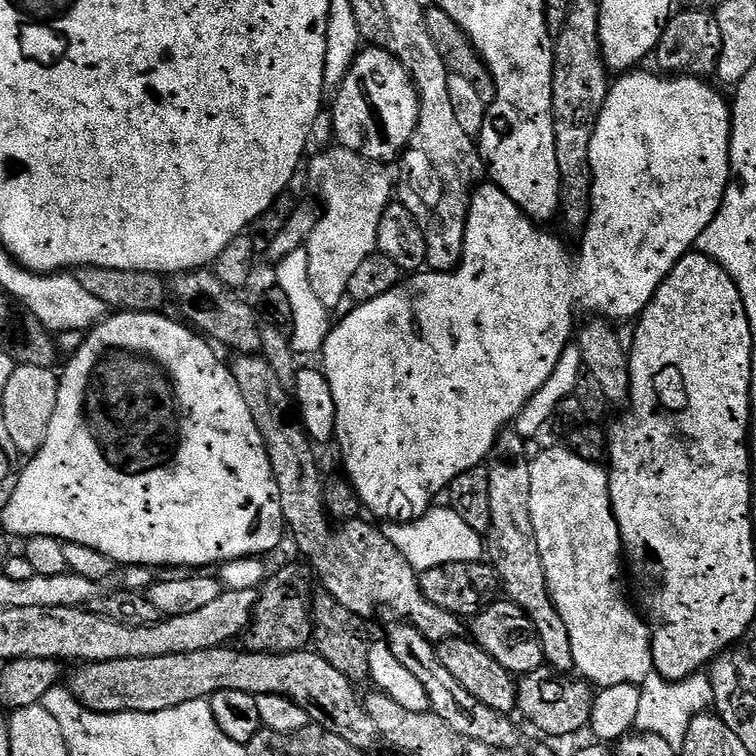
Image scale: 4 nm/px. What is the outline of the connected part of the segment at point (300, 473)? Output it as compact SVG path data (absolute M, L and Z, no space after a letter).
M236 354L231 357L230 367L232 369L232 377L234 382L238 382L238 390L242 390L242 398L246 398L246 406L250 410L250 418L254 418L254 422L258 426L258 434L262 434L262 442L264 443L264 449L268 451L268 457L270 458L270 466L274 470L274 482L278 482L278 498L282 498L282 514L284 515L284 523L286 525L287 531L290 533L290 540L300 547L300 552L305 561L311 566L315 575L324 583L323 591L327 595L332 596L342 605L346 610L350 610L354 614L368 618L371 617L370 614L375 608L389 608L393 612L393 617L399 618L401 621L410 623L414 625L422 634L426 634L426 638L433 642L439 642L442 640L448 640L451 636L461 635L462 629L460 629L460 624L462 624L461 617L450 614L446 610L442 610L442 606L434 606L434 602L430 602L422 594L420 589L420 577L418 575L417 569L410 566L408 559L401 554L398 550L398 546L394 546L394 542L390 542L390 538L386 538L386 534L379 527L376 529L375 523L367 524L364 518L357 518L354 520L349 520L347 522L341 523L336 526L336 529L332 529L333 525L330 523L329 517L326 515L324 510L324 490L321 481L316 481L316 475L320 472L320 464L316 461L316 452L312 449L313 441L310 439L308 441L308 436L304 433L304 428L302 425L296 421L296 416L292 413L292 400L288 397L289 389L283 384L278 378L278 374L274 374L274 366L270 366L270 362L264 359L263 355L260 354Z

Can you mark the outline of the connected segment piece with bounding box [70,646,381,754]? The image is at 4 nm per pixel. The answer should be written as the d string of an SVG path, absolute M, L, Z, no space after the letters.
M221 646L211 648L210 650L194 650L190 654L162 654L162 658L122 658L121 660L111 660L110 662L84 662L79 665L80 668L72 676L72 684L70 683L70 691L72 697L78 701L84 708L90 709L92 712L101 712L102 714L118 714L119 712L157 712L158 710L170 710L174 706L182 706L182 702L194 702L195 700L208 700L214 694L218 694L222 690L239 690L242 694L250 694L251 696L261 696L262 694L278 694L279 696L289 696L294 702L298 702L302 706L302 710L306 710L309 721L316 724L320 728L330 730L330 734L338 734L338 738L346 738L346 742L350 742L350 746L354 746L362 754L368 754L375 744L381 743L380 731L374 722L374 718L370 718L370 714L366 710L361 693L356 693L357 685L346 678L346 674L342 674L342 670L338 670L334 666L330 666L330 662L326 662L326 658L322 658L320 653L315 650L305 650L303 652L254 652L251 650L243 650L232 648L236 646Z

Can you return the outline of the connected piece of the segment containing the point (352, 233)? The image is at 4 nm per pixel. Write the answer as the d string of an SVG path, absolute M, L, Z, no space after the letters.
M339 146L318 153L312 164L312 176L320 187L324 204L320 221L306 245L310 287L322 306L330 310L345 303L350 277L359 264L377 251L378 222L382 222L382 214L386 214L388 205L394 200L394 176L384 168L387 167L379 160L367 160L362 154Z

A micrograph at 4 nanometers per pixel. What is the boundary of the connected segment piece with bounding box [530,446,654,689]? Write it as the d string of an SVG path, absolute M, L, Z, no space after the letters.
M567 446L560 448L548 448L540 457L531 461L530 470L530 522L534 522L534 538L538 538L538 554L542 554L542 570L546 570L546 582L552 595L554 606L566 622L566 631L570 634L570 646L574 649L574 669L583 679L597 689L609 688L610 686L622 686L634 684L639 686L643 680L652 673L652 638L647 623L628 605L624 597L624 588L620 585L620 560L622 564L622 545L620 543L620 531L618 522L612 513L612 499L608 493L608 474L600 464L586 462L586 458L578 458Z

